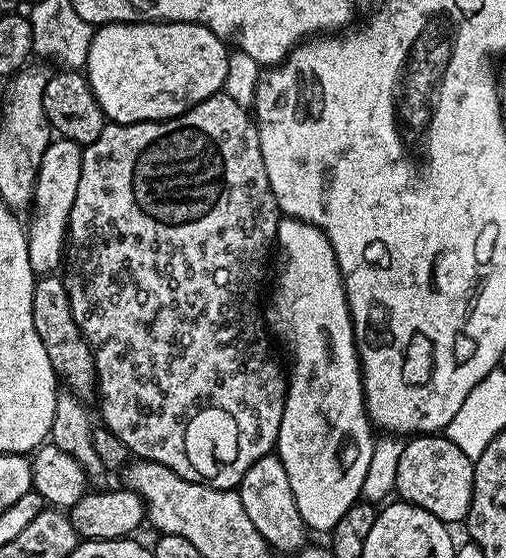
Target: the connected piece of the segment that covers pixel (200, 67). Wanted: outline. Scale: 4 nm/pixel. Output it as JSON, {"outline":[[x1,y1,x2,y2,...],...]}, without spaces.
{"outline":[[128,21,102,25,91,39,83,68,106,118,114,125,166,121,224,90,230,50,207,27,186,21]]}

